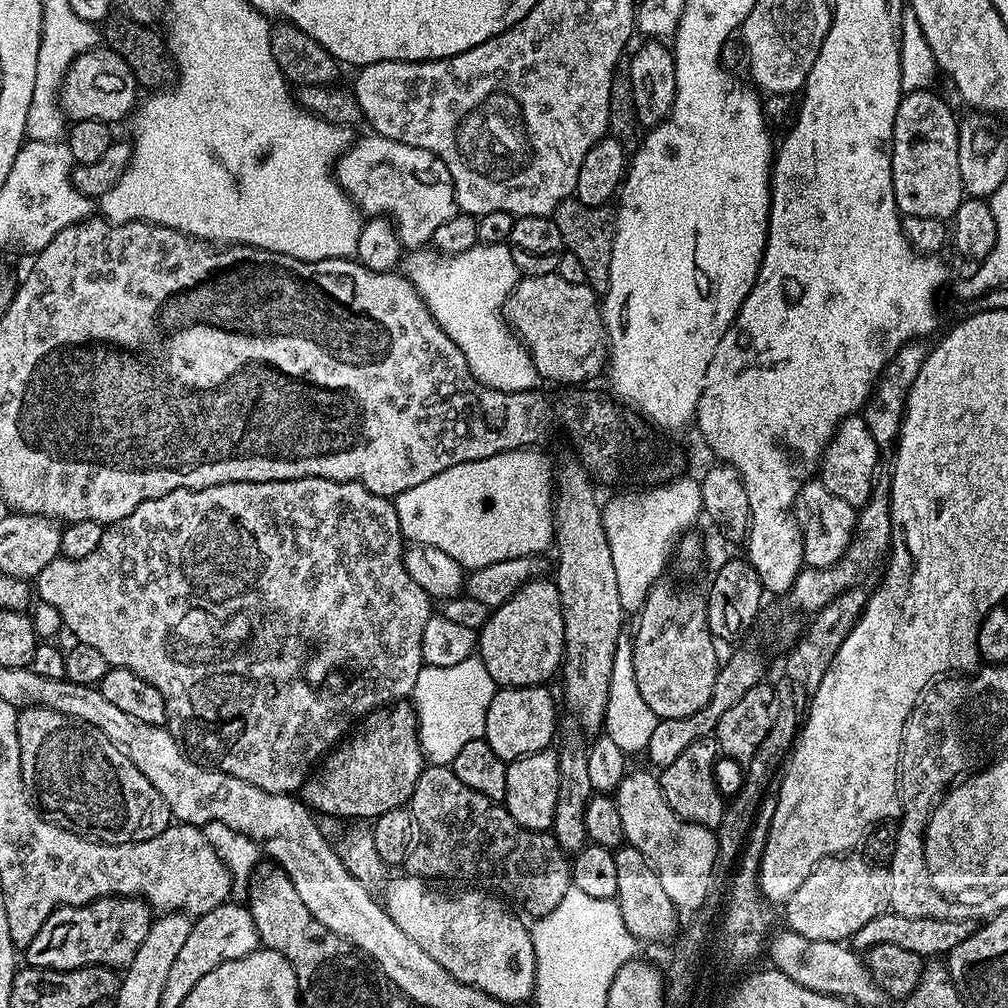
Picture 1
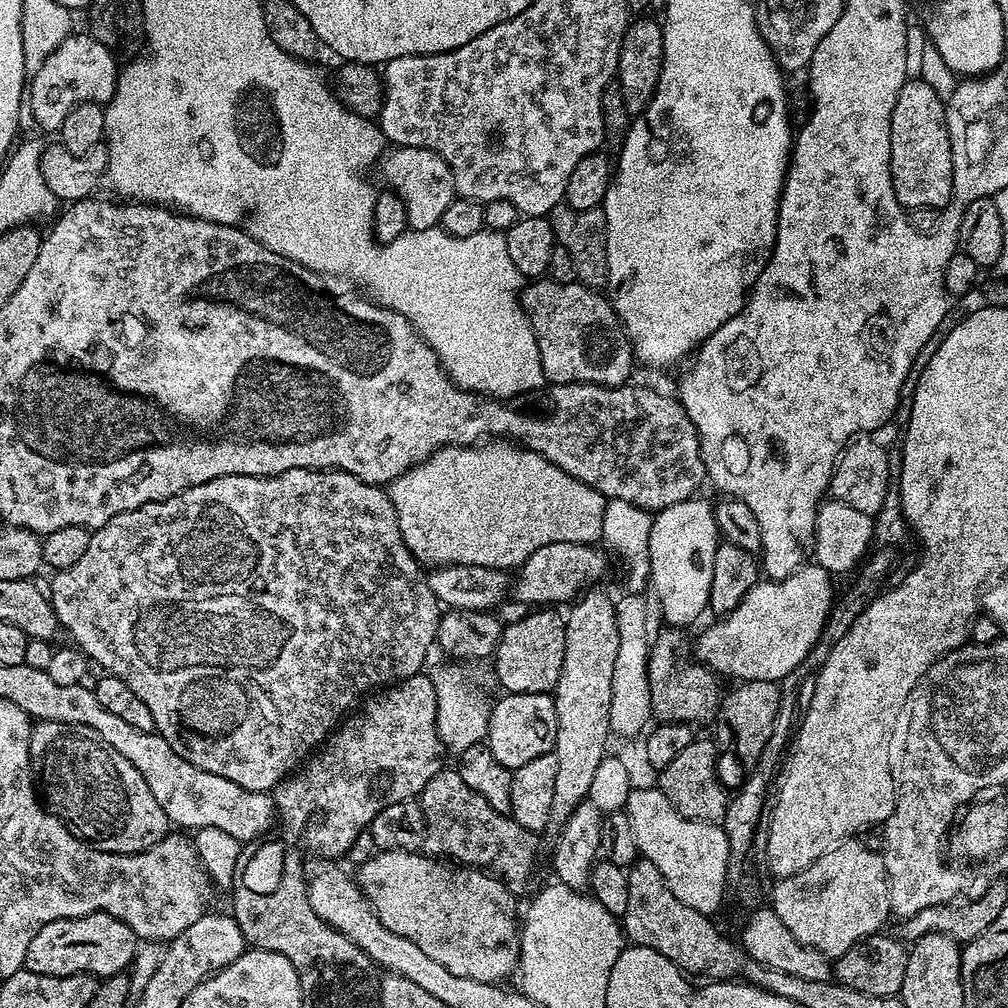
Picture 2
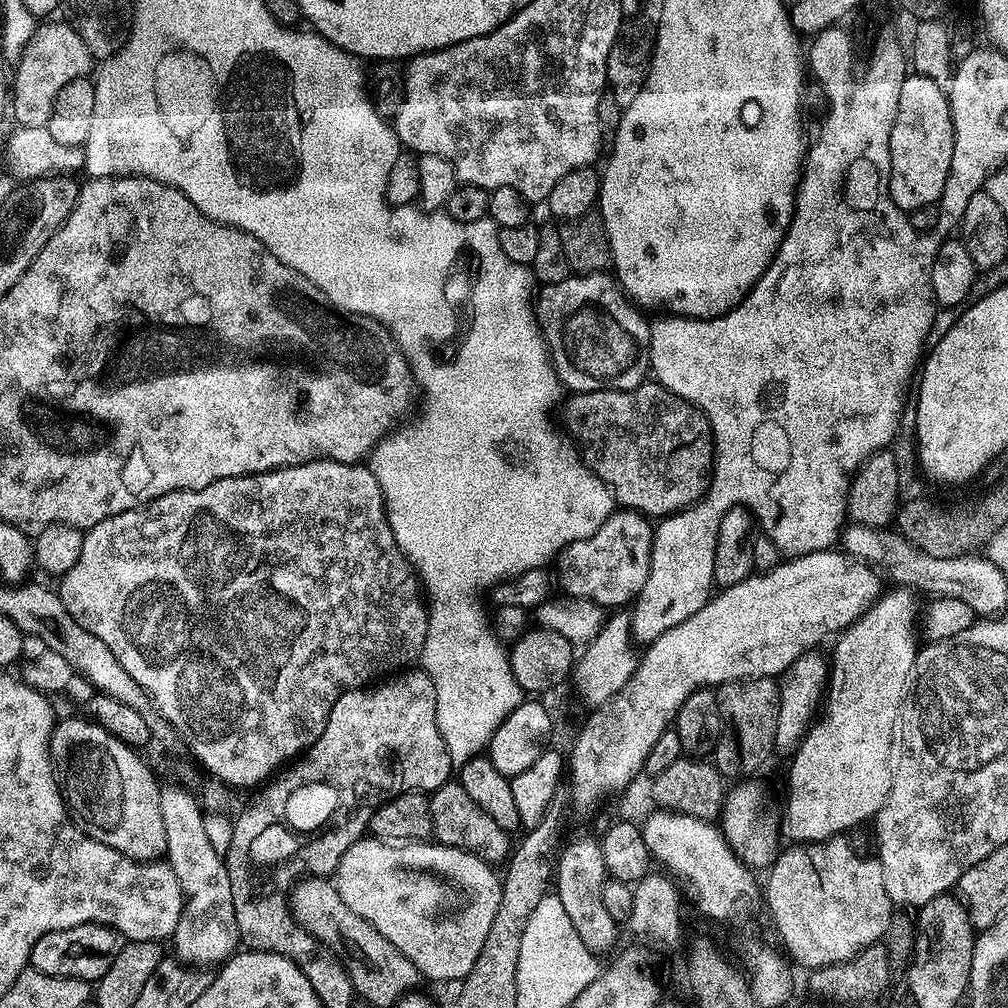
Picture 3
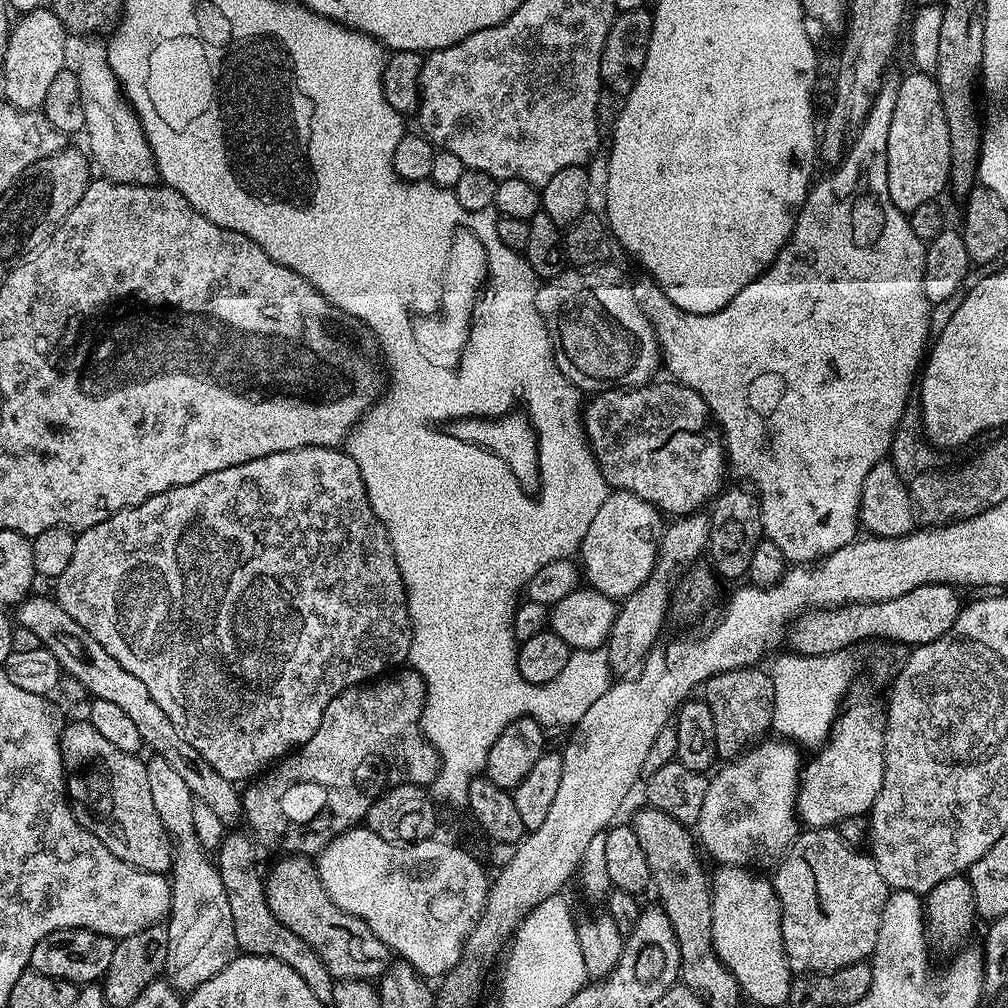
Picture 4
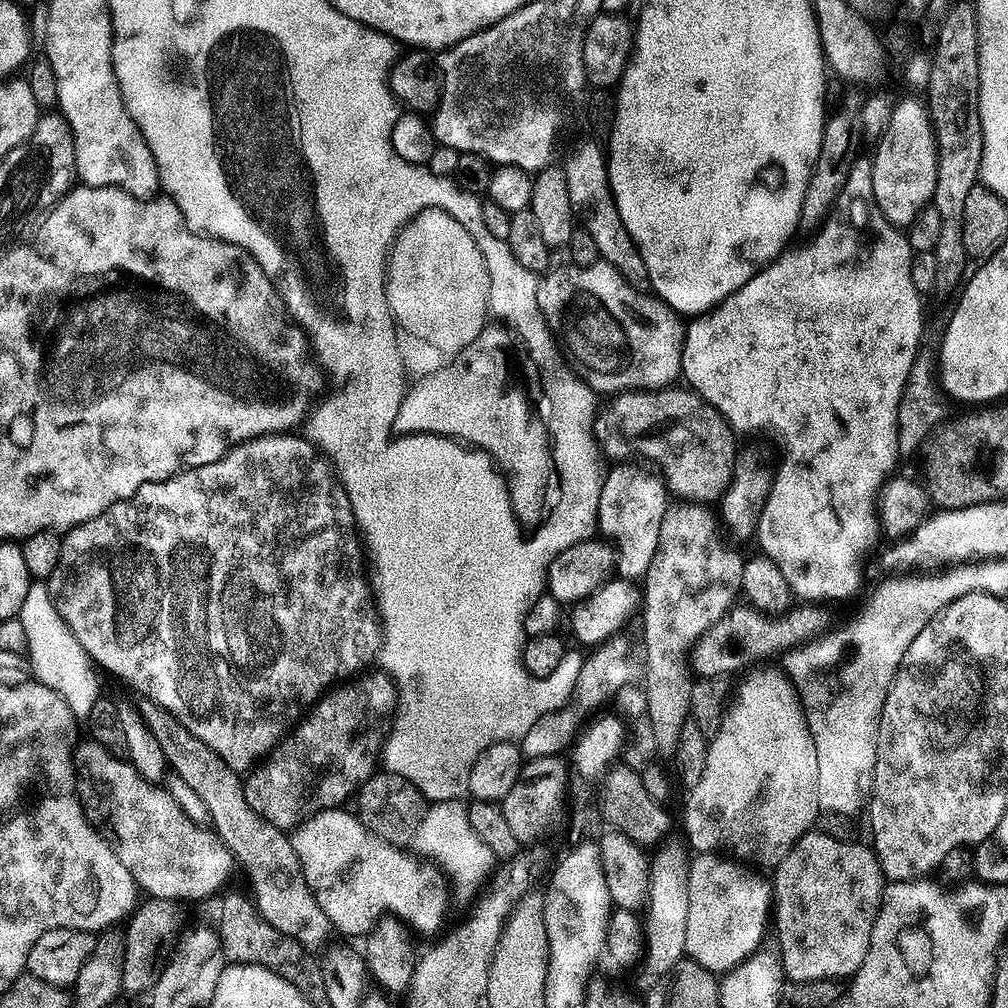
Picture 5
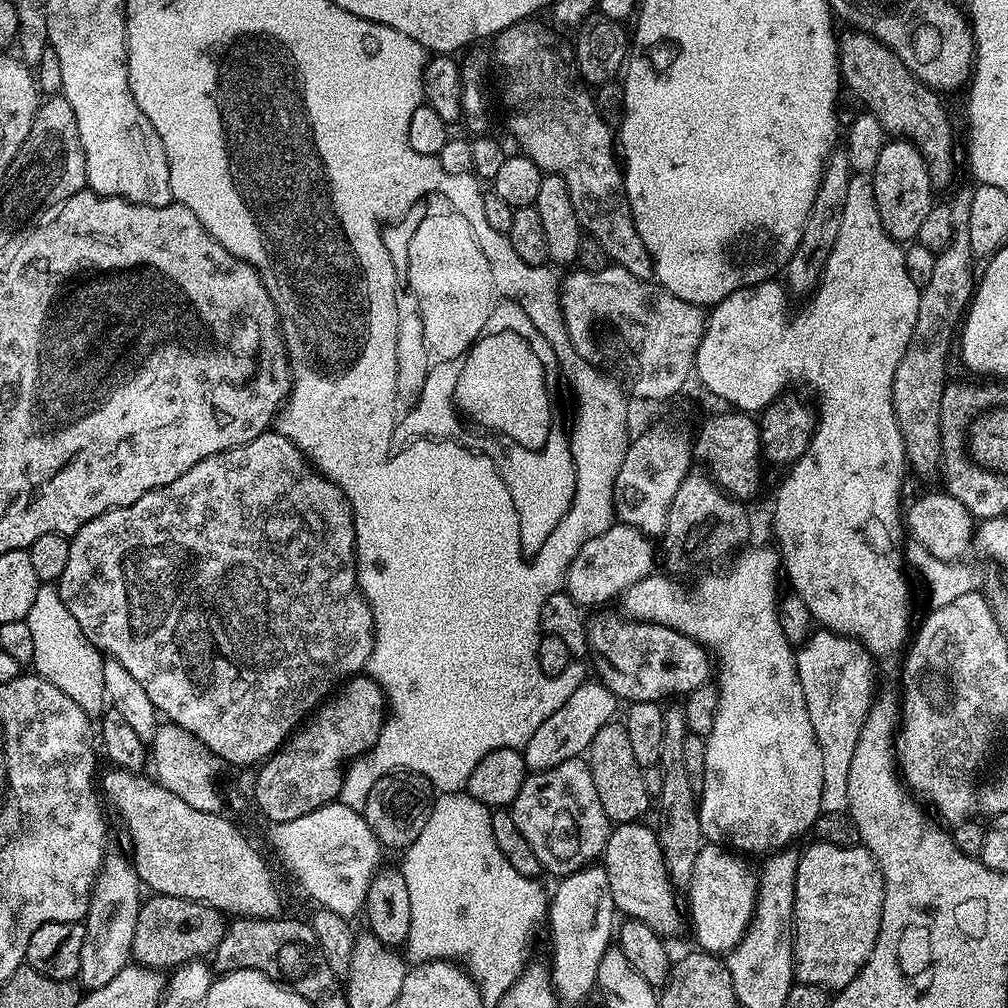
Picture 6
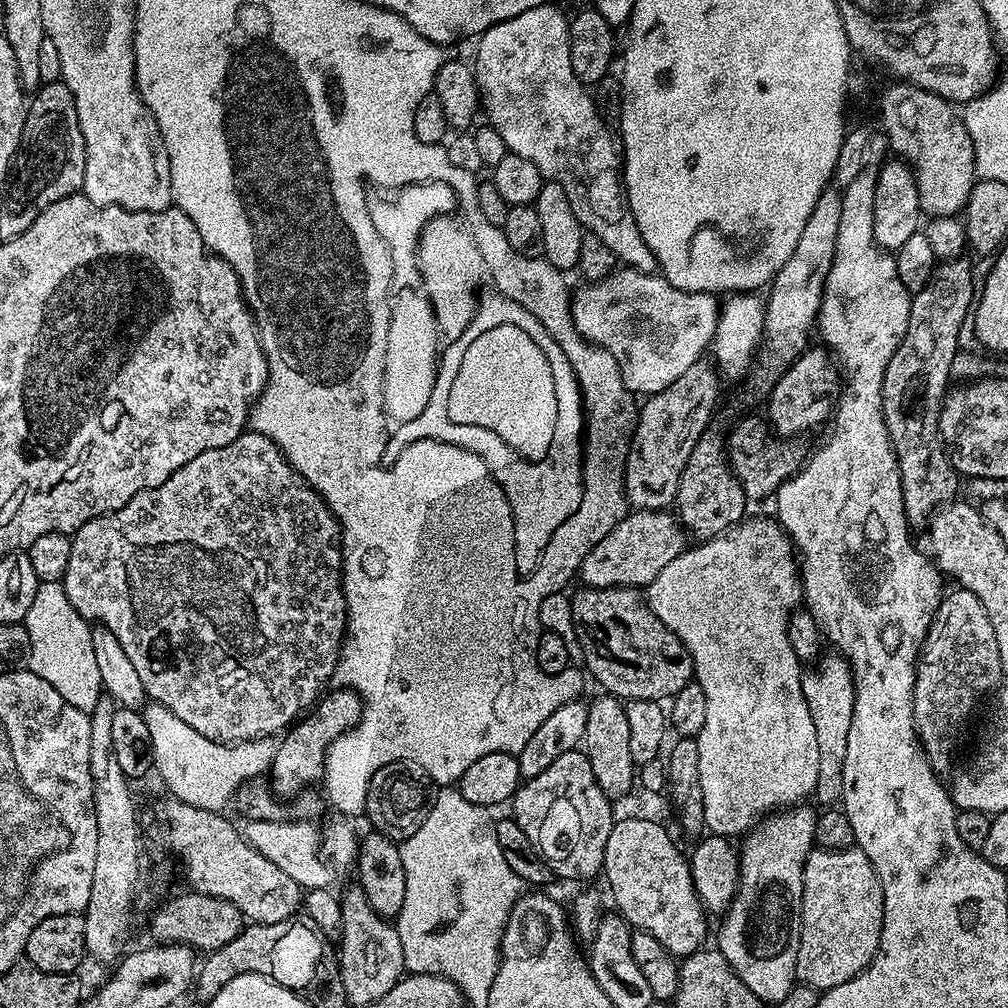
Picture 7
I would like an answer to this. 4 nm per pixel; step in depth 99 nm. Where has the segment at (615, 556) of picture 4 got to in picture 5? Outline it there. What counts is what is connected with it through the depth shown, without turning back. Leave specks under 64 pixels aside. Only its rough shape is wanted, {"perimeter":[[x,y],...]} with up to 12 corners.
{"perimeter":[[626,462],[603,477],[598,532],[639,581],[670,503],[663,479]]}

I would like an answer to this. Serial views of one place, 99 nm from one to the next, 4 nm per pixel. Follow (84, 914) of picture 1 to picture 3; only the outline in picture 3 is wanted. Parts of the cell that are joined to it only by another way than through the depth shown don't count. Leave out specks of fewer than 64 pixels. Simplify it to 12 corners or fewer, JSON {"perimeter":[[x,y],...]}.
{"perimeter":[[107,924],[54,930],[32,947],[42,974],[95,982],[126,941]]}

